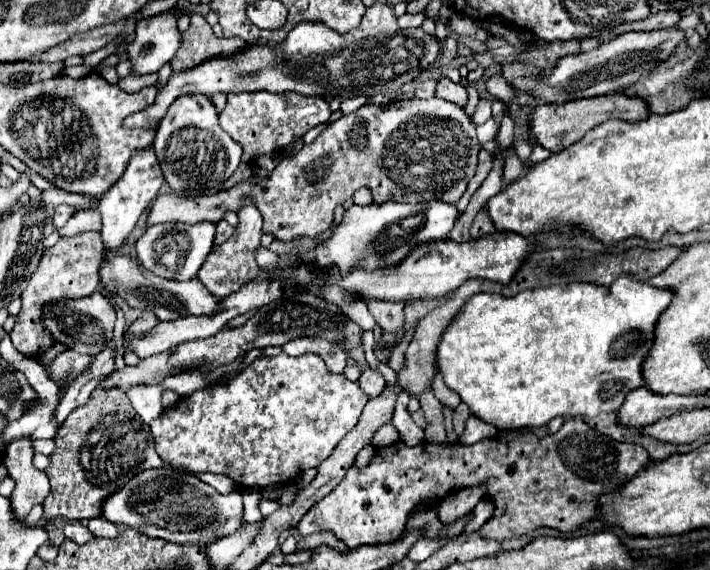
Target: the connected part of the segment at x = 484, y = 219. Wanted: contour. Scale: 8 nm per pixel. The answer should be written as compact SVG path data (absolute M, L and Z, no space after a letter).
M486 208L476 216L476 220L474 220L474 224L472 224L472 238L476 240L476 238L480 238L480 236L486 236L486 234L490 234L490 232L494 232L494 222L492 222L492 218L488 216L488 212L486 212Z

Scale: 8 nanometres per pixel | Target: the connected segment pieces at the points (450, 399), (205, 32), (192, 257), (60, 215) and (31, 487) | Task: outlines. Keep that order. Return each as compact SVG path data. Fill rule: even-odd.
M434 364L434 380L432 380L432 392L434 392L434 396L442 402L442 404L446 404L446 406L450 406L450 408L456 408L458 404L460 404L460 398L444 384L444 380L442 380L442 374L440 374L440 370L438 370L438 366Z
M192 14L190 28L182 34L182 48L174 56L174 60L170 60L172 70L174 72L186 70L206 60L208 56L218 56L218 54L212 54L212 28L202 16Z
M210 222L198 224L156 224L150 226L136 242L136 260L142 268L156 276L172 274L172 280L190 280L196 276L206 256L212 250L216 226Z
M58 206L56 212L54 212L54 226L56 226L56 228L62 228L62 226L70 220L70 216L72 216L74 212L76 212L76 210L74 210L72 206Z
M28 438L12 442L4 452L4 466L8 474L16 480L16 488L10 496L12 508L20 518L26 518L28 512L46 500L50 494L50 482L44 472L38 472L32 466L32 442Z

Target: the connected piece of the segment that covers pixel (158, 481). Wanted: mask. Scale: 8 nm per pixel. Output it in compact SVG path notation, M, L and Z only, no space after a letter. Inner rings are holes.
M170 466L144 470L134 476L130 484L106 500L102 516L114 524L126 524L150 538L162 538L184 546L218 542L220 538L234 534L244 524L242 496L238 492L222 496L200 478L178 472Z

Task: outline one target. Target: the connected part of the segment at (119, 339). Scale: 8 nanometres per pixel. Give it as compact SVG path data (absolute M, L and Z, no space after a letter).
M114 305L115 312L116 312L116 322L115 322L115 328L113 333L113 341L116 343L116 345L121 345L123 343L123 333L125 331L126 321L124 312L119 306Z

